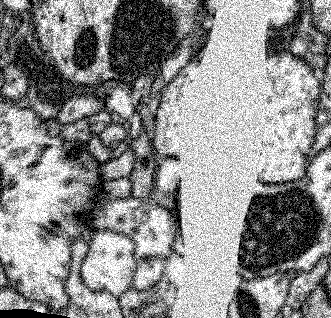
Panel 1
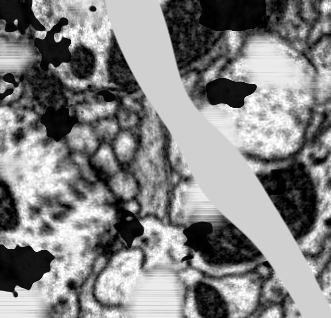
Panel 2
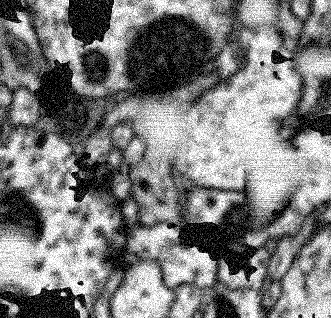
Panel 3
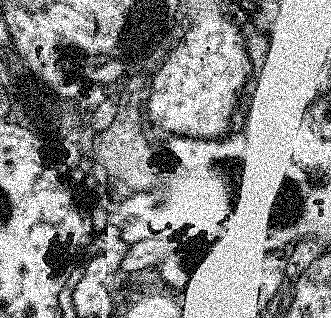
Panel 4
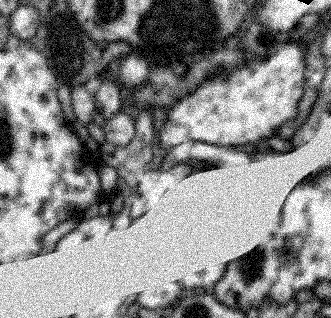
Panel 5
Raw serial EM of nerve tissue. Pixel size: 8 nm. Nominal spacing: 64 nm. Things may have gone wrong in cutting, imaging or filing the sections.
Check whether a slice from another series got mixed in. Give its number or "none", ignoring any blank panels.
none

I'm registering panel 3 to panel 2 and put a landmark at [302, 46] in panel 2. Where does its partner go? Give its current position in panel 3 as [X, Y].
[295, 42]

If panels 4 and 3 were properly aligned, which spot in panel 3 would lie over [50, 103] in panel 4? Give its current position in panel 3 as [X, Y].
[77, 103]

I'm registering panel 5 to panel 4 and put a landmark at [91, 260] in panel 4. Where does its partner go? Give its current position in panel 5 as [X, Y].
[91, 218]

